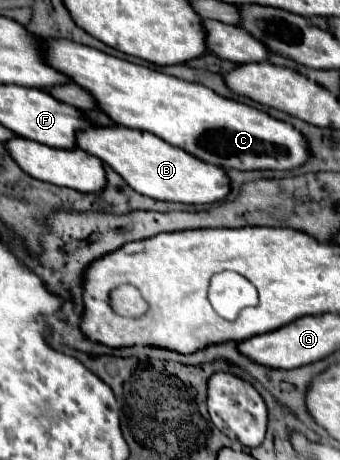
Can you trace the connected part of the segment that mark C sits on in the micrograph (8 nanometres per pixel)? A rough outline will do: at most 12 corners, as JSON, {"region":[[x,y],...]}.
{"region":[[46,40],[116,124],[236,170],[294,170],[288,122],[212,88]]}

